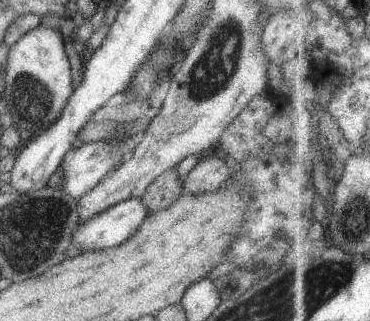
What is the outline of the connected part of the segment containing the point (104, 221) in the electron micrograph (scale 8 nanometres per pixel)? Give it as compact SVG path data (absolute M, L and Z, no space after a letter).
M131 197L76 225L71 241L82 252L113 248L132 237L146 216L141 198Z

